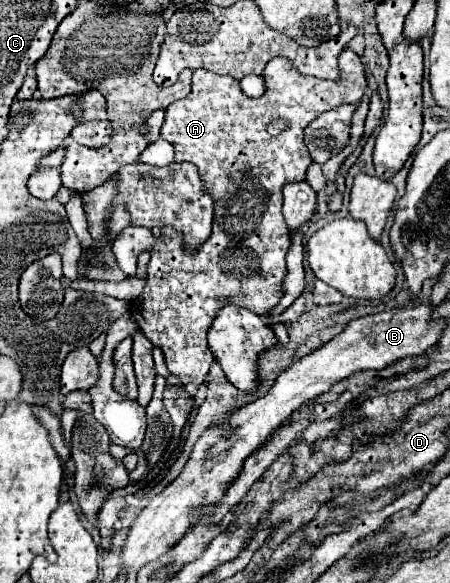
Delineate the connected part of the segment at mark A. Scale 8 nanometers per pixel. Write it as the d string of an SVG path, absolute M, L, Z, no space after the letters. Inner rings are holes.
M345 49L339 57L341 79L339 81L325 81L309 75L297 73L291 61L285 57L275 57L265 67L265 81L267 91L261 99L249 99L241 93L239 81L233 77L223 77L213 71L197 69L193 71L193 91L179 101L173 101L167 107L165 123L161 127L161 137L167 139L175 147L175 161L177 163L193 163L205 185L205 193L213 197L215 217L213 217L213 231L205 245L197 249L197 253L185 253L183 237L175 229L163 227L161 237L155 239L143 227L127 227L123 229L117 239L113 241L113 253L123 271L137 267L137 257L145 251L151 253L147 271L147 283L143 293L135 301L133 317L145 337L161 347L165 355L165 363L169 373L179 377L187 389L187 393L195 395L197 387L205 381L209 367L214 357L207 345L207 331L218 308L225 303L233 303L239 307L247 307L257 315L267 315L281 299L281 283L287 275L285 255L291 245L289 229L285 225L281 205L283 205L283 185L291 181L303 181L307 167L311 165L309 151L303 143L303 129L323 111L339 107L343 103L357 103L365 93L365 73L359 55ZM271 119L287 119L289 127L279 137L271 137L267 133L267 123Z

